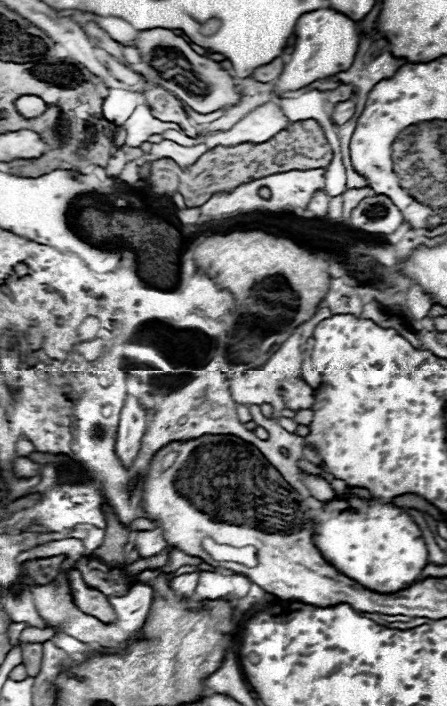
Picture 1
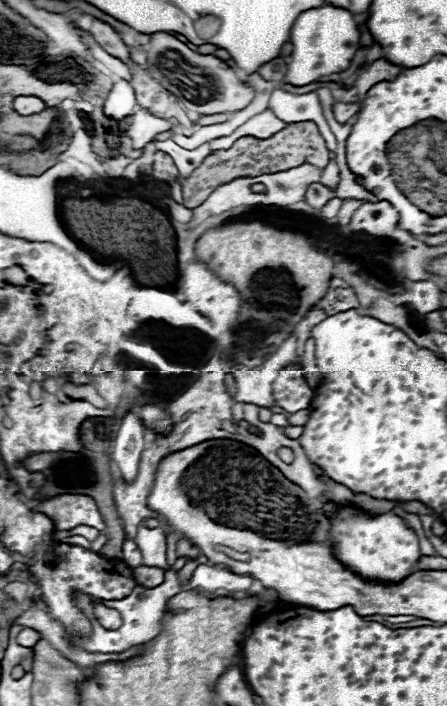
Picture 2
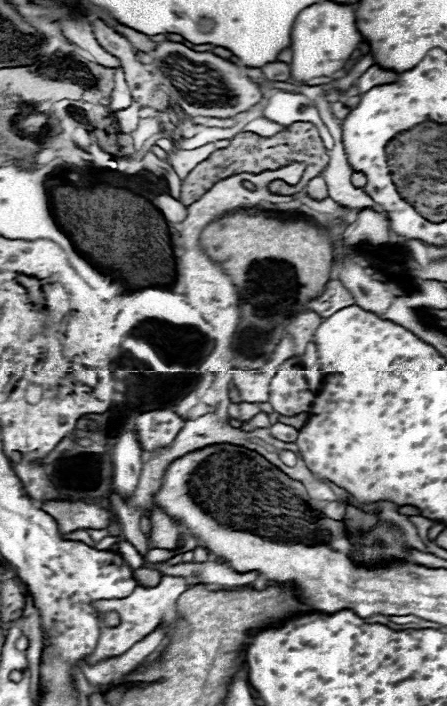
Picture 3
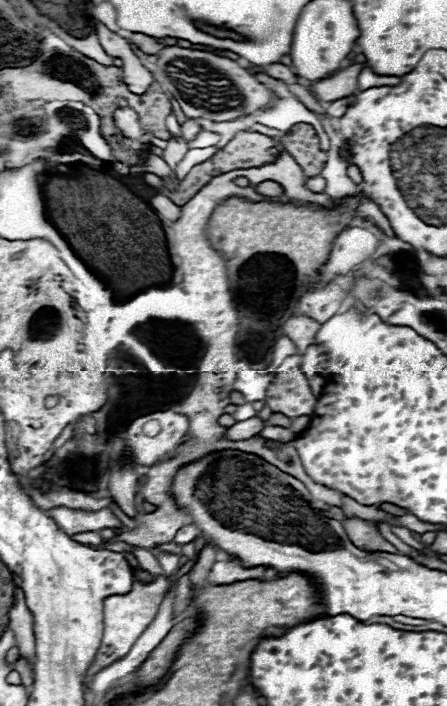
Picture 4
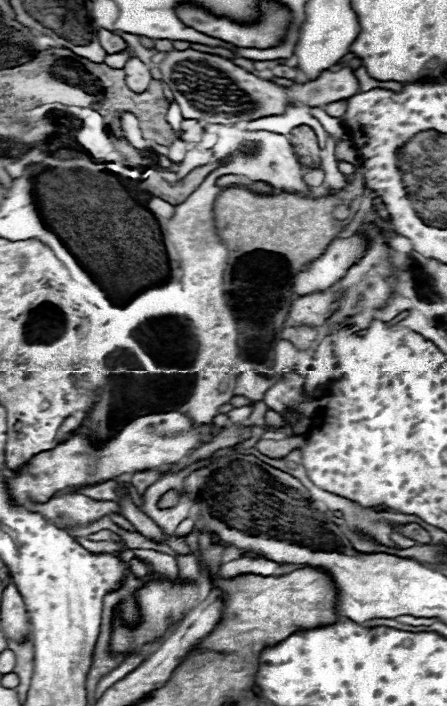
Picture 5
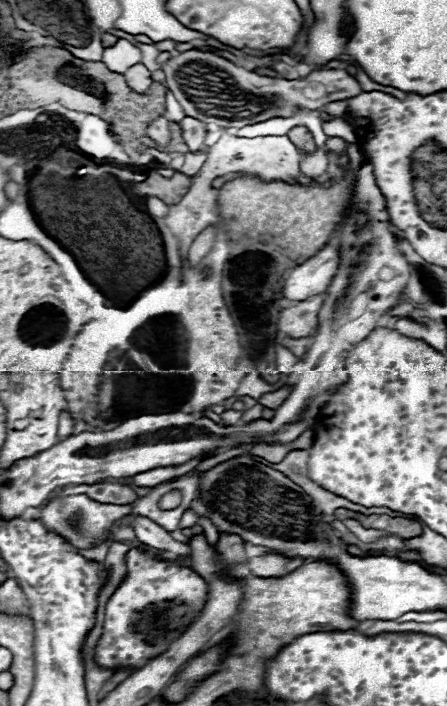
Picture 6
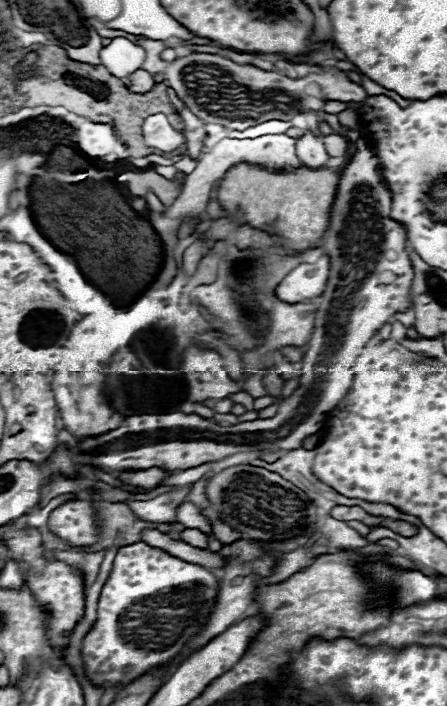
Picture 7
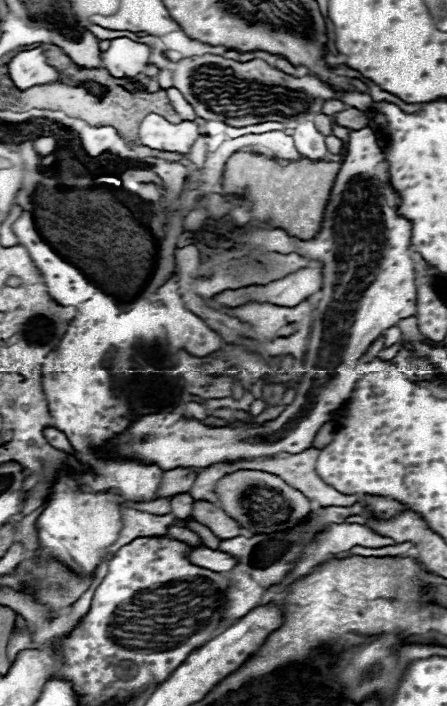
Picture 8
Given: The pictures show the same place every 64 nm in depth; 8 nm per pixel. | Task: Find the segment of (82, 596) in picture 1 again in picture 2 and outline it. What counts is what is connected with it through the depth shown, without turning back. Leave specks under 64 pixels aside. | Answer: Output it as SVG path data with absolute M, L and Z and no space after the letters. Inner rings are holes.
M100 604L100 606L96 606L94 614L96 614L98 622L100 622L102 626L110 628L110 630L116 630L116 628L122 624L122 618L120 618L120 614L118 614L114 608L106 608L106 606Z

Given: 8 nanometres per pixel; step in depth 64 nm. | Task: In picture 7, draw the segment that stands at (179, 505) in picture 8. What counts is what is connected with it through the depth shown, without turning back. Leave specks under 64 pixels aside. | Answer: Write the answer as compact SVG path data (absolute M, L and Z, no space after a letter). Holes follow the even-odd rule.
M182 502L180 506L178 506L178 514L176 514L176 520L180 522L180 524L184 524L186 528L198 528L198 530L202 530L204 534L212 534L212 530L210 530L210 522L198 512L198 508L192 504L192 502Z

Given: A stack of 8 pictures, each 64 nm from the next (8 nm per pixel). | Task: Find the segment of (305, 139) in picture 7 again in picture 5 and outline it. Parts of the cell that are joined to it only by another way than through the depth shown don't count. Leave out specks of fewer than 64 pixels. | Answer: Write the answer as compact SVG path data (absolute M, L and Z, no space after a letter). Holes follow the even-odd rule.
M322 166L318 168L306 168L304 170L304 182L308 188L318 188L324 182L324 170Z

